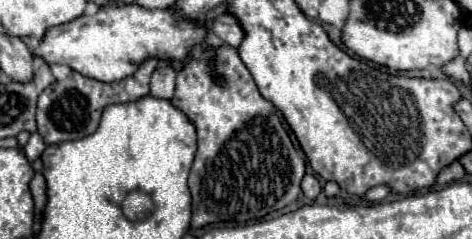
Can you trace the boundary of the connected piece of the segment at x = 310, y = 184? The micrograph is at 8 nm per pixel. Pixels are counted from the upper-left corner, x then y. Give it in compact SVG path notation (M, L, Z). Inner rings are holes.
M307 174L307 176L303 178L303 182L301 182L301 190L303 190L303 194L305 194L307 198L315 200L317 194L321 192L321 184L319 184L319 180L317 180L313 174Z

